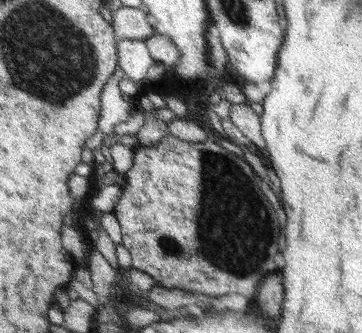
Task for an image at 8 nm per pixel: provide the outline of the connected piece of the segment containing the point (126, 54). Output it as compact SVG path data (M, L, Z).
M128 39L119 44L119 58L128 77L139 85L146 81L148 69L155 63L145 41Z

